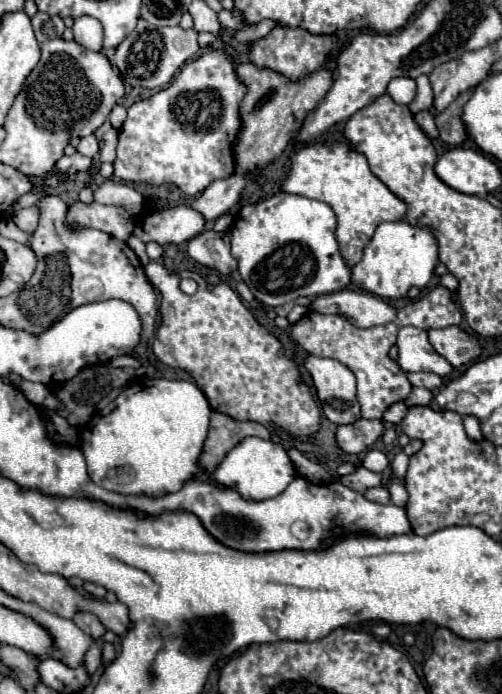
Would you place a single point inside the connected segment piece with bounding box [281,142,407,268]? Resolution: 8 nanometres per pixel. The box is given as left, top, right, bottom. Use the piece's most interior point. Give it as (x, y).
(333, 172)

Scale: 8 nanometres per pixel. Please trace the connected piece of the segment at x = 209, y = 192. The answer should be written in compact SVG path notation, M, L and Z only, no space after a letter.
M233 174L225 180L215 180L201 196L197 196L189 206L199 210L205 220L217 220L225 212L229 212L241 200L241 192L247 186L245 176Z

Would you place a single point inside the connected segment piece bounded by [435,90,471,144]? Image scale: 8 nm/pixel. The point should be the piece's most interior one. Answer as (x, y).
(451, 130)

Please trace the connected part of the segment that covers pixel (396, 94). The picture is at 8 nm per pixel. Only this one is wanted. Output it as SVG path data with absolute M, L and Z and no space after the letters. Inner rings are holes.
M399 76L399 78L393 78L387 86L387 94L397 102L397 104L411 104L417 90L415 90L415 80L413 78L407 78L407 76Z

